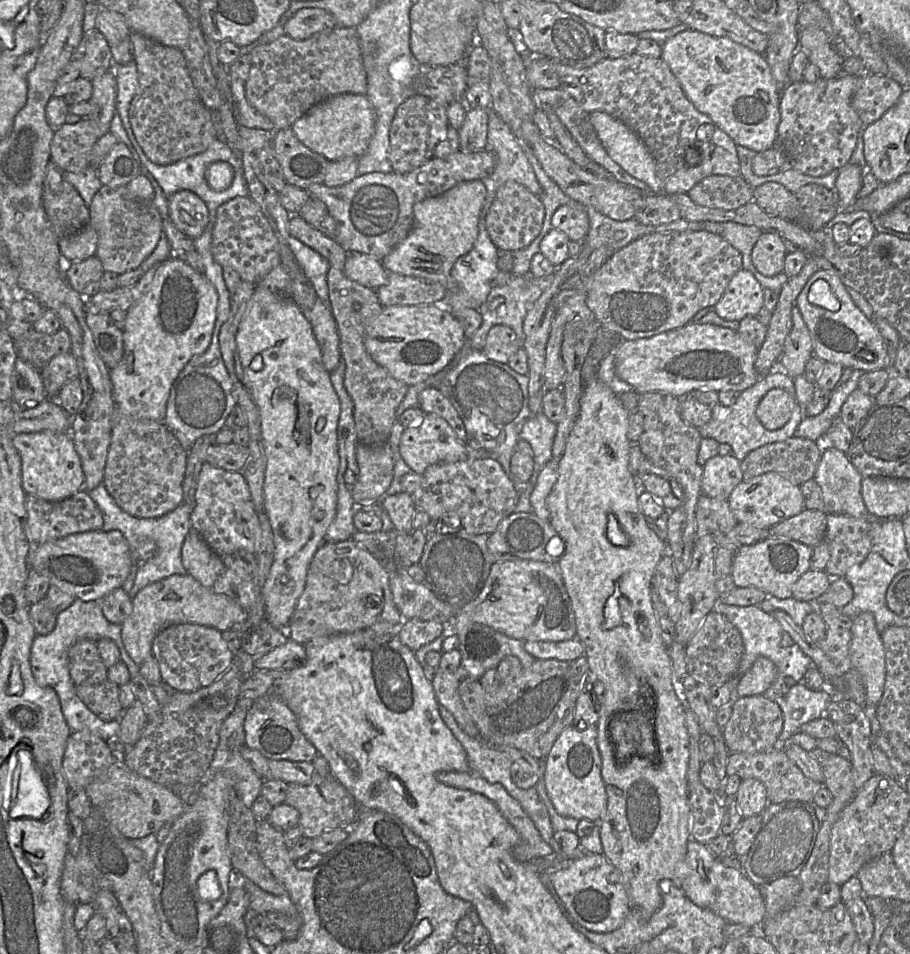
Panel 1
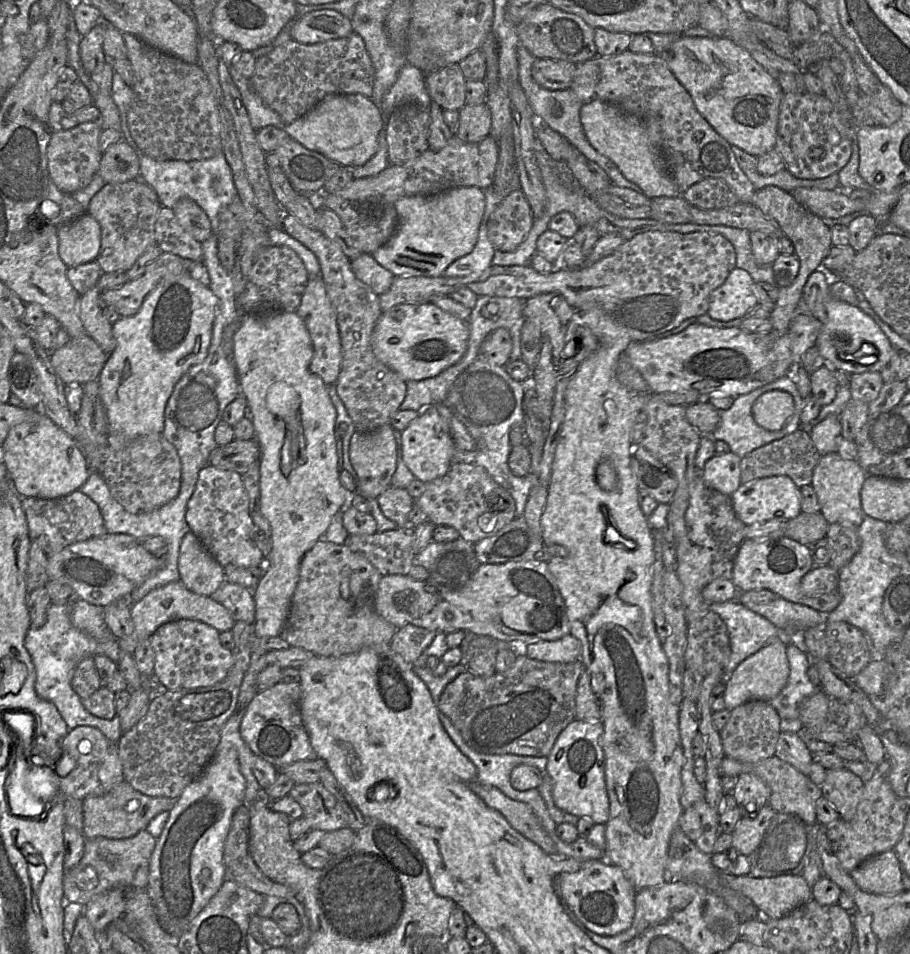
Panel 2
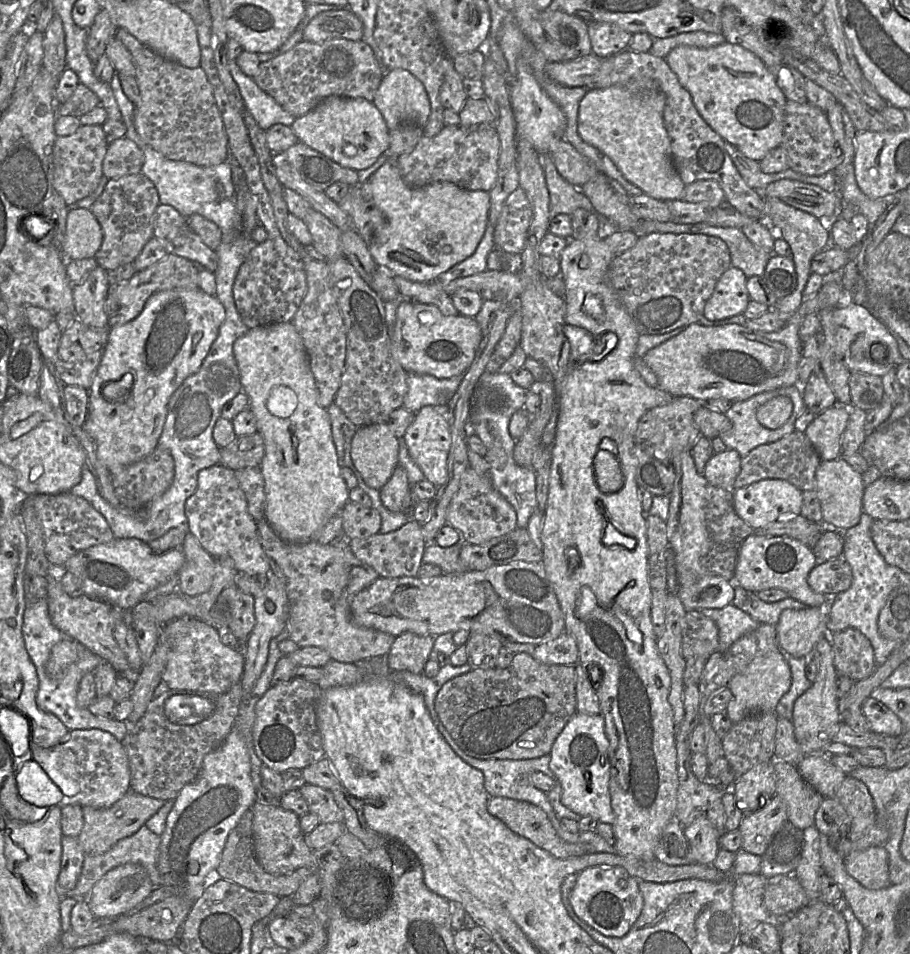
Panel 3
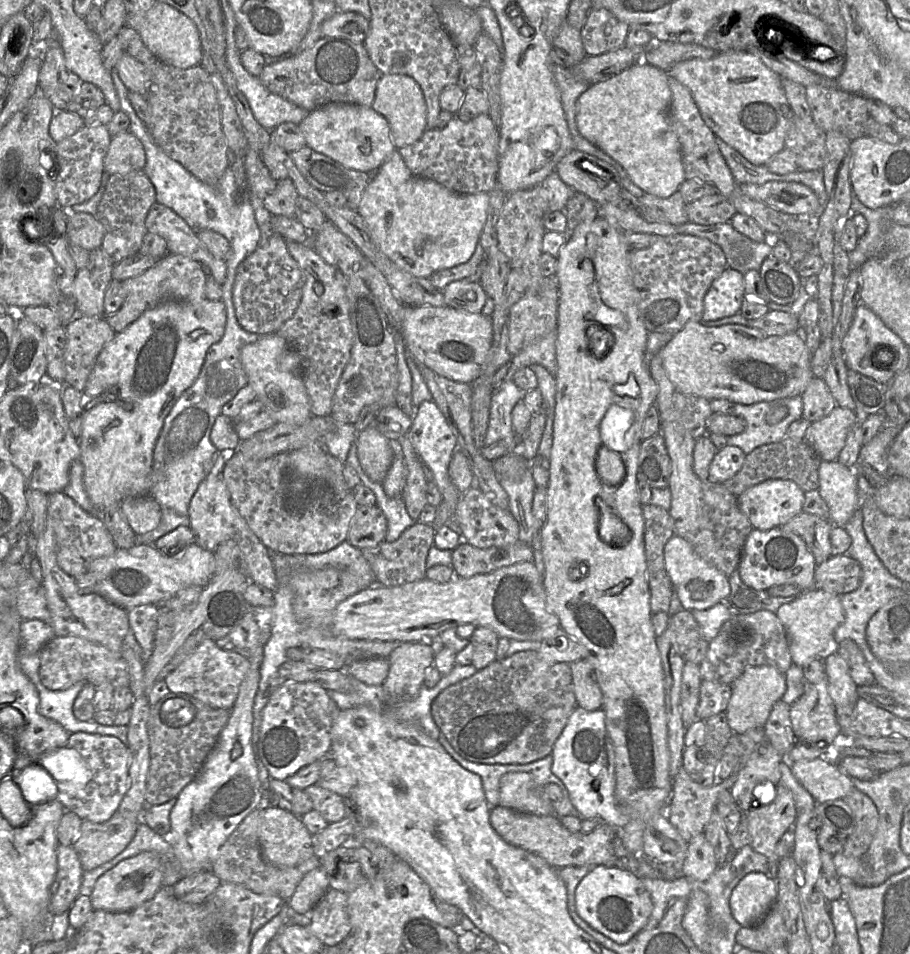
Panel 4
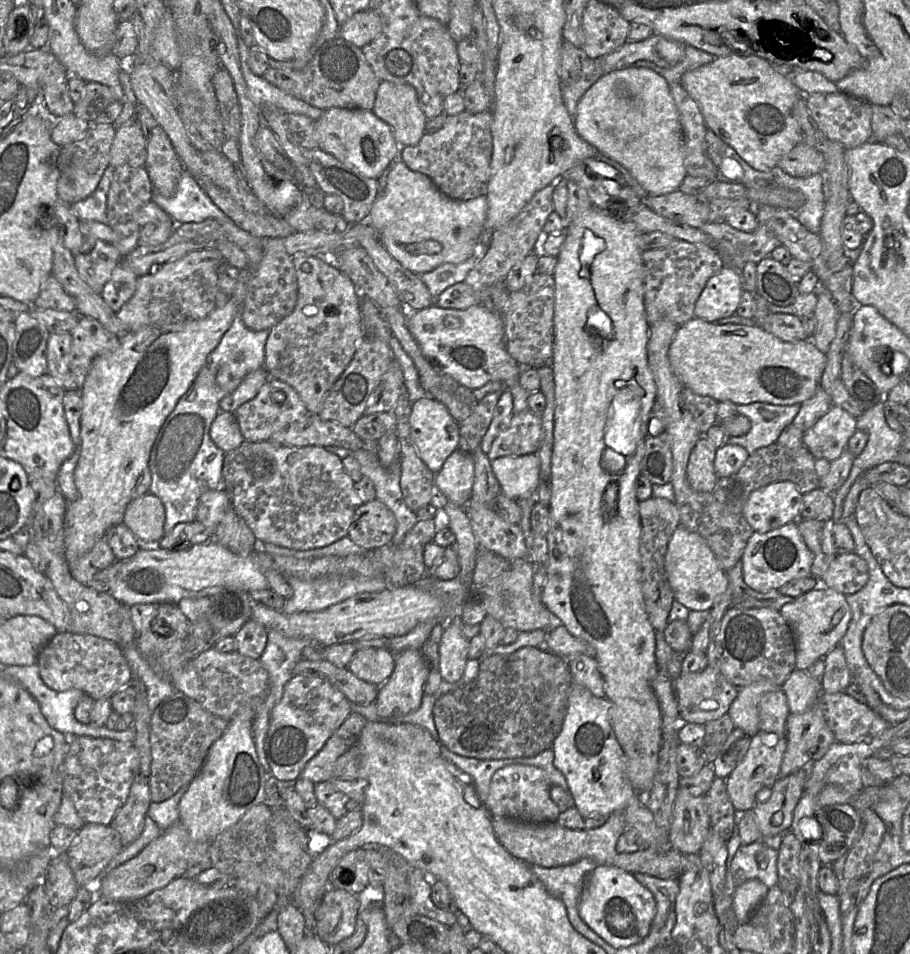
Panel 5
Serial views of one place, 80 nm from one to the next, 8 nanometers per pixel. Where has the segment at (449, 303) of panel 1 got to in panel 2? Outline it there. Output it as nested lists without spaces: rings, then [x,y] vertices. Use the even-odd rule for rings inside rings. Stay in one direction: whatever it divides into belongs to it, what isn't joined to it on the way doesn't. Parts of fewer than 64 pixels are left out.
[[[482,219],[474,249],[450,264],[444,271],[444,277],[479,277],[492,265],[496,249],[488,237],[488,221]]]

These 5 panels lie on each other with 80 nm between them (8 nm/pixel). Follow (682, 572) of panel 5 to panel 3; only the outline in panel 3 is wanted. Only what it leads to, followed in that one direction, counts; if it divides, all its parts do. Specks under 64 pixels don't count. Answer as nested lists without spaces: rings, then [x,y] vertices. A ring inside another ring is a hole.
[[[705,575],[691,585],[678,585],[677,595],[686,611],[720,609],[732,603],[734,581],[719,575]]]

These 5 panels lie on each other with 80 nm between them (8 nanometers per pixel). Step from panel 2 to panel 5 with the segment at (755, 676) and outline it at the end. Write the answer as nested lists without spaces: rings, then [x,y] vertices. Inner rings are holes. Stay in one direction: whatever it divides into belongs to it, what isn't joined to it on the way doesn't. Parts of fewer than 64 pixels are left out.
[[[767,679],[739,688],[728,709],[735,728],[740,728],[748,736],[757,734],[760,731],[758,703],[764,694],[779,689],[781,688]]]

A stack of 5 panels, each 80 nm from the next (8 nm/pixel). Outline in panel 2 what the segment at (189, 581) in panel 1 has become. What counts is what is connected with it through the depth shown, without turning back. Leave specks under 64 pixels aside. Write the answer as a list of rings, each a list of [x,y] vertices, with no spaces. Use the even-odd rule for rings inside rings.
[[[180,580],[150,591],[141,600],[133,602],[131,606],[131,618],[135,629],[131,635],[118,639],[120,648],[131,655],[140,641],[151,637],[161,625],[171,620],[198,620],[214,627],[220,633],[231,630],[236,623],[229,610],[222,604],[210,596],[203,596],[190,591]]]

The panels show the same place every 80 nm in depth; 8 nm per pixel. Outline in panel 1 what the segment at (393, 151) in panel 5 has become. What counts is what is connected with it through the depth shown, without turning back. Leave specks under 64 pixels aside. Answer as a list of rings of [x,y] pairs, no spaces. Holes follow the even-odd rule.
[[[344,93],[314,105],[291,127],[296,137],[309,149],[336,161],[362,156],[376,129],[376,112],[365,94]]]

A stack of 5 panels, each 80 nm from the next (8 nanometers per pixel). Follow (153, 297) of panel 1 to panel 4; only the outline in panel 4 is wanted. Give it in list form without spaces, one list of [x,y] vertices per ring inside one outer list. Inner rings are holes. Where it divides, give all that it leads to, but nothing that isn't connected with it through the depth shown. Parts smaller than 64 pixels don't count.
[[[205,299],[196,304],[188,304],[180,301],[166,301],[143,313],[135,322],[130,324],[125,330],[116,333],[111,340],[99,353],[93,369],[88,376],[83,394],[85,397],[85,410],[83,413],[83,422],[81,426],[81,434],[78,439],[80,445],[80,460],[82,462],[83,485],[84,489],[99,513],[104,507],[121,504],[122,500],[129,497],[129,489],[139,479],[148,475],[152,470],[153,451],[156,441],[163,427],[165,418],[169,414],[173,405],[181,394],[186,391],[196,380],[200,374],[204,364],[206,354],[209,348],[221,340],[225,332],[227,321],[227,311],[222,301],[213,301]],[[111,388],[112,394],[105,396],[105,391]]]

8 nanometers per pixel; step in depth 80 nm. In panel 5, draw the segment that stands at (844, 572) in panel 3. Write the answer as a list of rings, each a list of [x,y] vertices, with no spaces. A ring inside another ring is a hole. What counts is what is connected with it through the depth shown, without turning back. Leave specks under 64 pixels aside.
[[[851,552],[837,555],[819,580],[819,584],[847,596],[860,591],[868,579],[866,561]]]

